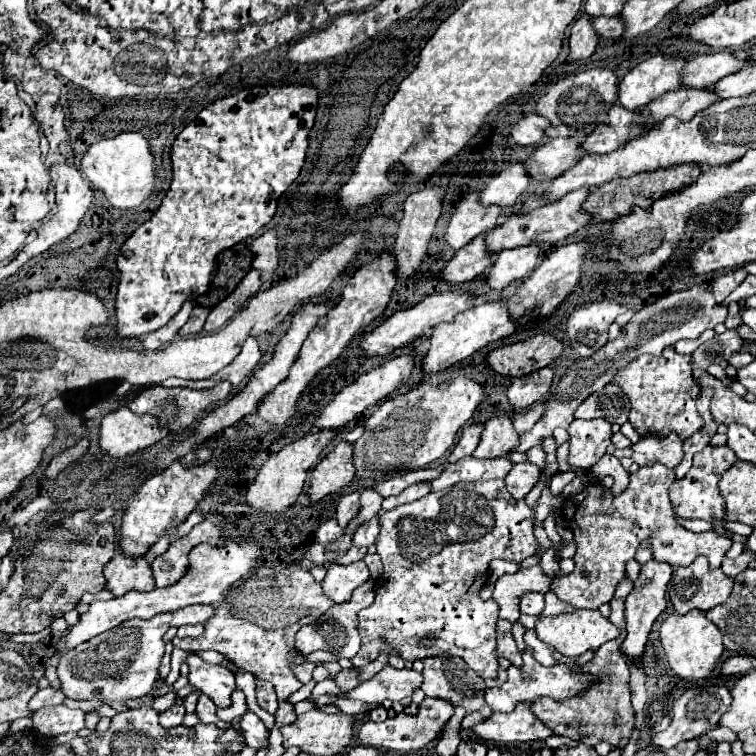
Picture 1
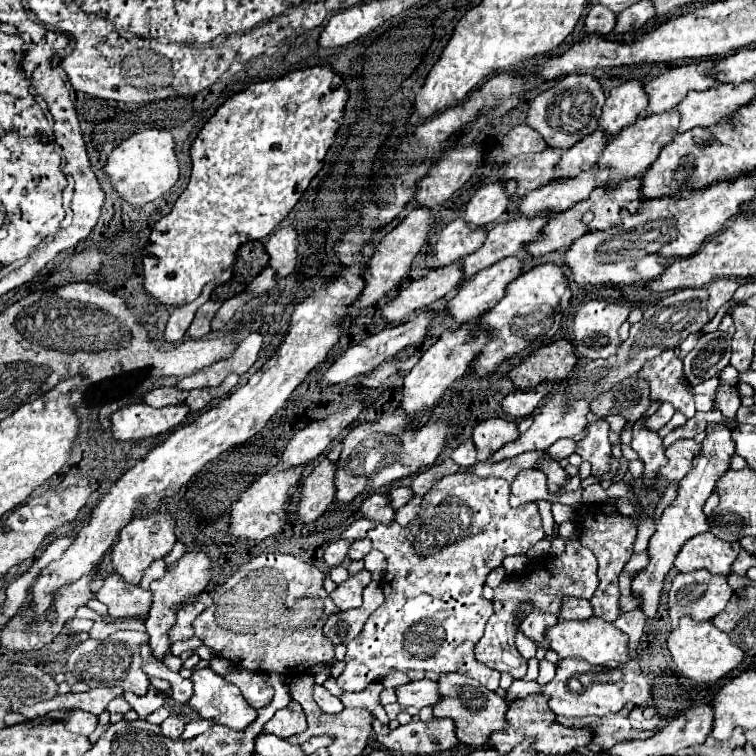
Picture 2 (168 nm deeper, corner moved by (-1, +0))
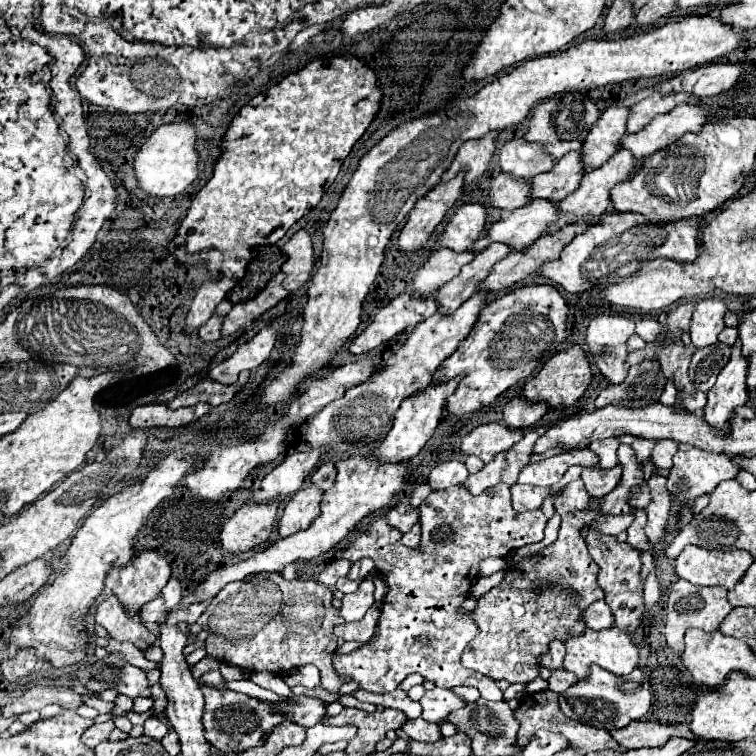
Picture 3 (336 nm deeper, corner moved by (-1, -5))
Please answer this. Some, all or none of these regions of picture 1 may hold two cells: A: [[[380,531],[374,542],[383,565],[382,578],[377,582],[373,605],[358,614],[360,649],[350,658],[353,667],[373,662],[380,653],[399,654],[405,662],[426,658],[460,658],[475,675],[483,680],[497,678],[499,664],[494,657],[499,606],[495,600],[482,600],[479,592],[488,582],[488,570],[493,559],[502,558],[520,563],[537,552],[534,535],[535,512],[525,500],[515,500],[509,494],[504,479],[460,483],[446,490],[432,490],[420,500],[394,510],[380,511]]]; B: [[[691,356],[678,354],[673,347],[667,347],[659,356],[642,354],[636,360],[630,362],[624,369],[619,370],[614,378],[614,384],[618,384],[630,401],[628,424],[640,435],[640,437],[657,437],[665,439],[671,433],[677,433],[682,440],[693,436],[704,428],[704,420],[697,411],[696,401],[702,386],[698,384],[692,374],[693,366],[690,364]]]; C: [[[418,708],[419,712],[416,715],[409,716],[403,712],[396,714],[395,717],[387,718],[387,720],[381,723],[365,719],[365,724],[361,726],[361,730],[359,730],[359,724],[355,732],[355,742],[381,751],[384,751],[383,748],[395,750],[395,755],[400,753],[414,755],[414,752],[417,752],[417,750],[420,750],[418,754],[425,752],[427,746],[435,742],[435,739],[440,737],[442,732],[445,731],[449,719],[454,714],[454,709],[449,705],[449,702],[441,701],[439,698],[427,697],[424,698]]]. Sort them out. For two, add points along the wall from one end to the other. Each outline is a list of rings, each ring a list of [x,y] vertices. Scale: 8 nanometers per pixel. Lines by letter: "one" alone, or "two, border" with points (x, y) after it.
A: one
B: one
C: one

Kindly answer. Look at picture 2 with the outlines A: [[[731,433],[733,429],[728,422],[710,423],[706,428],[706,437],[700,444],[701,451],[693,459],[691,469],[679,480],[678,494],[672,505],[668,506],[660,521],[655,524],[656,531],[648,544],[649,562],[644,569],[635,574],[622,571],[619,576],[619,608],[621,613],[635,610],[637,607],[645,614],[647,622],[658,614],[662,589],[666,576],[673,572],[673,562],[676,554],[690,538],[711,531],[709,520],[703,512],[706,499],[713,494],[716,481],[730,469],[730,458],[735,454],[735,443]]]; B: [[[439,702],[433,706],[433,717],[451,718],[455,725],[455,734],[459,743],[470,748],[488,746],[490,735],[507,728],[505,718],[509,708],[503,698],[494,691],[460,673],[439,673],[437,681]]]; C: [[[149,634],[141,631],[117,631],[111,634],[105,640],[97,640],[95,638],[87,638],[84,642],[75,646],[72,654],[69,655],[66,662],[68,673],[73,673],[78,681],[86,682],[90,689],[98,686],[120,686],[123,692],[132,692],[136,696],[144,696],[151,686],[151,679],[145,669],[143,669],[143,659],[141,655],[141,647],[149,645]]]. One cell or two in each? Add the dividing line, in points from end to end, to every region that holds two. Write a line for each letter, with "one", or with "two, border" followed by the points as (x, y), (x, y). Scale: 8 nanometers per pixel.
A: two, border (634, 574), (631, 579), (630, 588), (632, 595), (638, 601), (637, 606)
B: one
C: one

